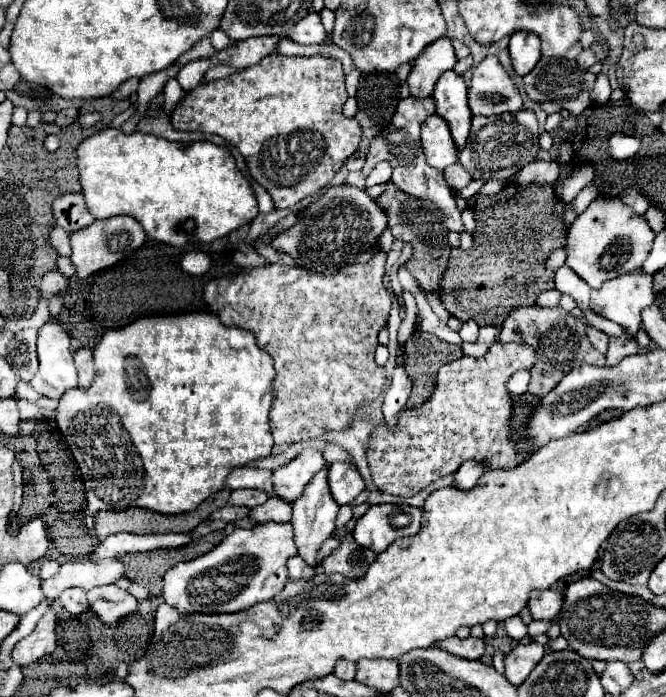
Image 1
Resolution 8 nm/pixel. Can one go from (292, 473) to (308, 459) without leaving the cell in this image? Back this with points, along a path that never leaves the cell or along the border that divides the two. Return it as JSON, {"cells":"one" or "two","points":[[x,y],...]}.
{"cells":"one","points":[[302,468]]}

